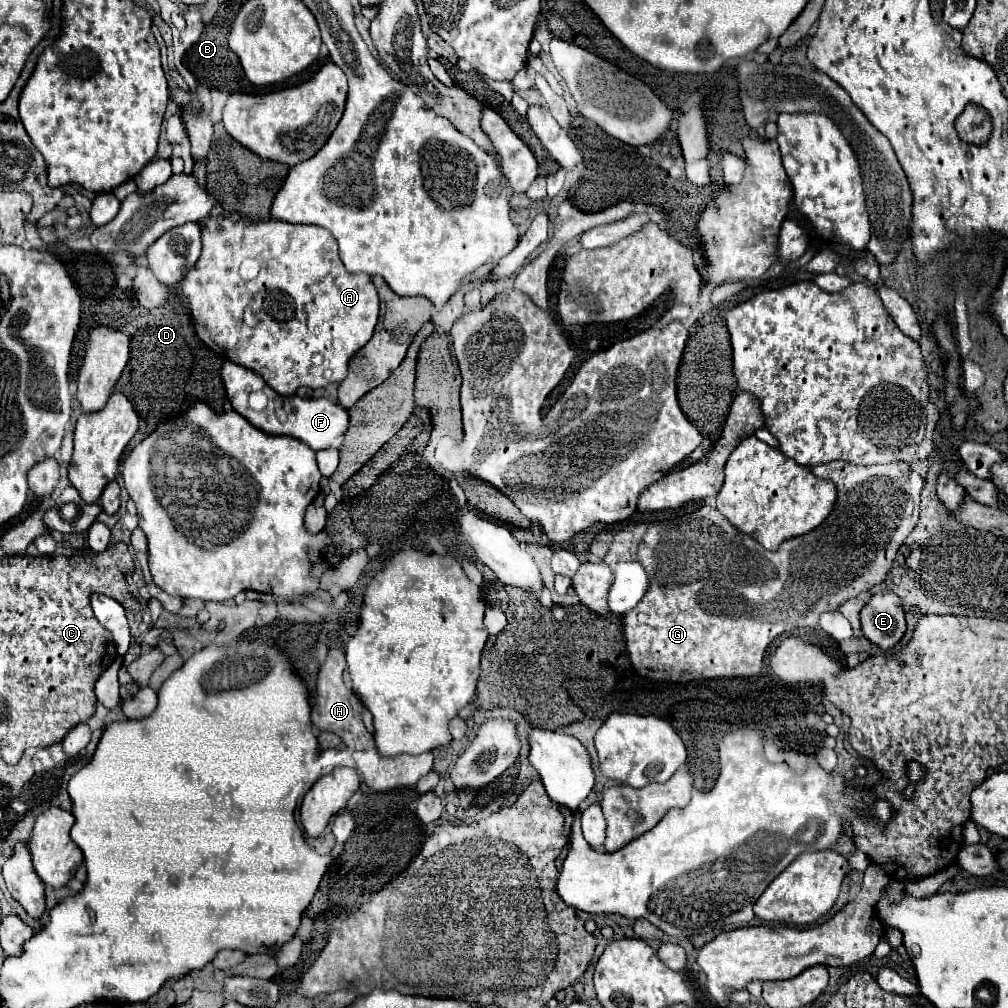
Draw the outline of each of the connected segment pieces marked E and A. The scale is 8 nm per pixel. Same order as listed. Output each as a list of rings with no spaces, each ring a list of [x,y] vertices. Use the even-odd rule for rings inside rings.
[[[894,592],[874,594],[862,608],[860,622],[862,632],[870,642],[882,650],[894,648],[906,632],[902,600]]]
[[[232,214],[230,218],[210,218],[210,222],[206,222],[206,228],[202,230],[202,256],[198,260],[198,266],[194,270],[190,270],[190,274],[186,274],[186,278],[182,280],[182,290],[190,300],[192,306],[192,320],[194,320],[194,328],[198,338],[212,348],[214,352],[218,352],[222,358],[236,362],[240,366],[246,366],[248,370],[254,370],[258,374],[262,374],[262,378],[282,396],[292,396],[300,386],[310,386],[310,388],[324,388],[328,384],[334,382],[342,382],[342,378],[346,378],[346,368],[348,368],[348,360],[350,356],[360,350],[374,332],[374,326],[378,322],[378,294],[376,288],[370,280],[368,274],[348,274],[346,268],[342,266],[342,260],[338,258],[338,246],[334,242],[334,236],[326,230],[326,228],[318,228],[318,226],[294,226],[294,224],[284,224],[284,222],[260,222],[260,224],[246,224],[242,222],[242,218],[238,218],[236,214]],[[262,296],[262,306],[258,308],[256,316],[258,316],[258,326],[248,326],[244,322],[244,310],[254,304],[256,298]]]

